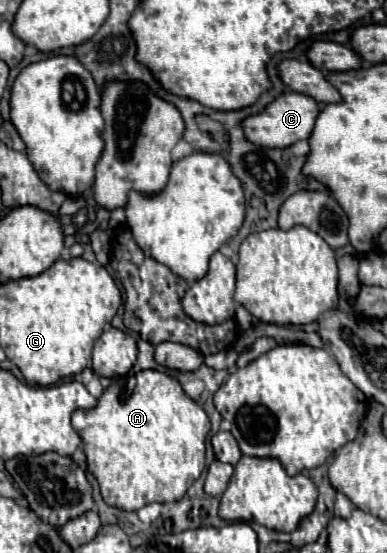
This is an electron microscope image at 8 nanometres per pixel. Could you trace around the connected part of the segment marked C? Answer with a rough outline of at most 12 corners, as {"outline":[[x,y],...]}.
{"outline":[[284,92],[240,122],[248,142],[308,140],[320,106]]}

